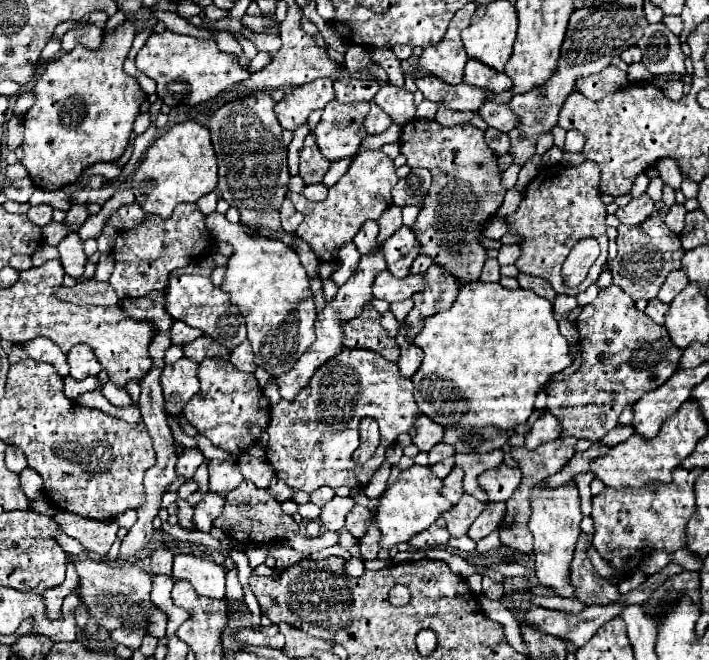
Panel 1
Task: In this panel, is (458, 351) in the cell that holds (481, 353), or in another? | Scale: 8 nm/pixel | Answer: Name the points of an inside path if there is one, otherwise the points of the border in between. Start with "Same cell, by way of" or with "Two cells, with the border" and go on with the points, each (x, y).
Same cell, by way of (469, 353)

